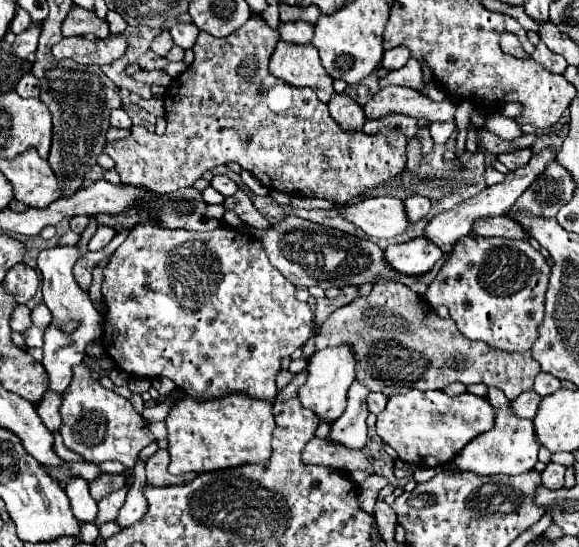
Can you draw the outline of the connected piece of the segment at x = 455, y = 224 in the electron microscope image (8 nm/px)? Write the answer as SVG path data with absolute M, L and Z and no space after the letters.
M543 148L539 154L533 154L533 158L529 160L527 166L523 168L515 168L511 170L509 174L505 174L505 180L495 184L495 186L487 186L483 192L479 192L477 196L469 198L469 200L463 200L459 206L455 206L453 210L449 212L443 212L443 214L437 214L425 228L425 236L433 242L437 242L437 246L441 246L443 252L449 252L453 248L453 242L463 238L463 236L469 236L471 234L471 228L475 224L475 220L479 218L489 218L489 216L505 216L505 212L509 210L509 206L513 206L513 202L533 184L533 180L545 172L545 166L549 162L553 162L557 156L557 150L555 148Z

